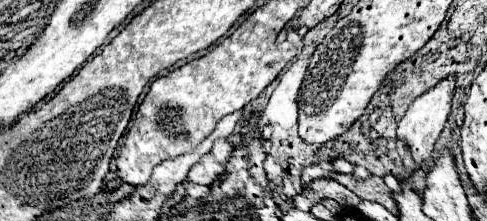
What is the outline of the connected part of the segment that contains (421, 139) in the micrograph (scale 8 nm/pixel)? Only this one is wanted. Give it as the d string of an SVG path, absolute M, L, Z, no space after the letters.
M450 76L450 78L444 78L442 82L438 82L436 86L432 86L430 90L426 90L422 96L418 96L408 112L404 114L404 118L400 120L398 124L398 140L406 142L410 152L412 152L412 158L416 160L416 164L422 164L424 158L430 158L432 150L434 150L434 144L440 136L440 132L444 130L444 124L452 112L452 98L454 98L454 90L456 90L456 76Z

